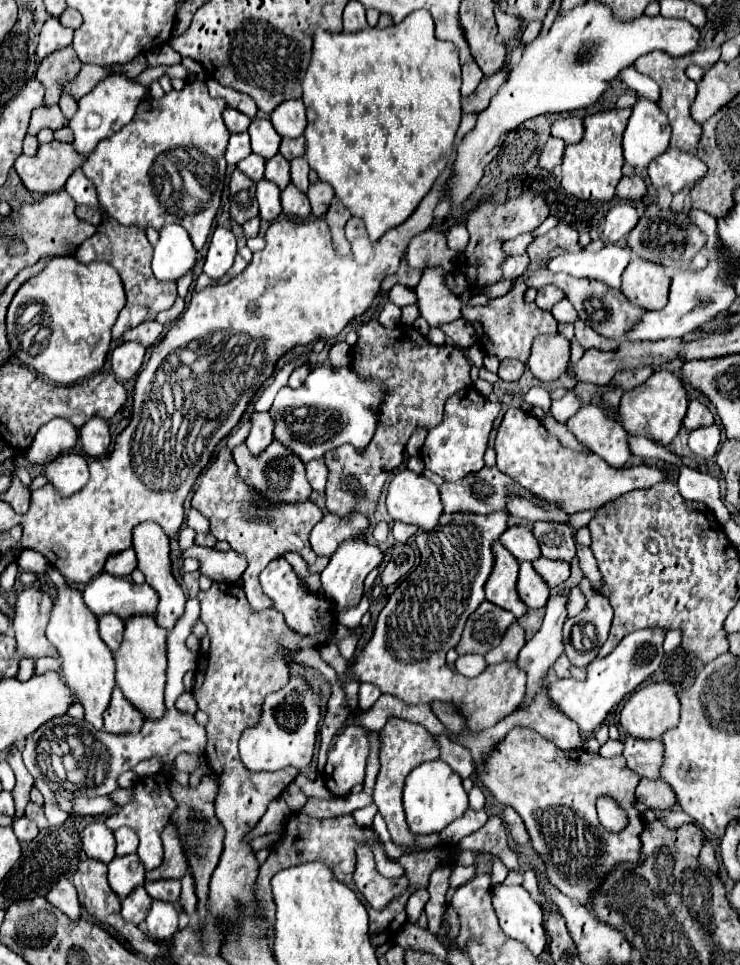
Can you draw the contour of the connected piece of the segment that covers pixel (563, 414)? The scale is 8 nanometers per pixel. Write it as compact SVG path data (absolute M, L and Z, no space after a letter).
M569 392L567 396L563 396L563 398L559 398L559 400L553 400L553 404L551 404L551 414L553 414L553 418L555 418L557 422L563 424L563 420L569 418L569 416L573 416L573 414L579 410L579 406L581 406L581 404L577 404L577 398L573 396L573 392Z

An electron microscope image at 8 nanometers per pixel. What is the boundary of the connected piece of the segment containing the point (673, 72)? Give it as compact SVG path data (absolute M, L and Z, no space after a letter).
M657 50L657 52L649 52L649 54L641 56L635 62L635 68L637 68L637 72L647 74L649 78L653 78L659 84L659 88L661 88L659 108L667 114L671 130L673 130L671 132L671 148L697 154L697 144L699 144L699 138L701 138L701 124L697 124L691 118L691 114L689 114L689 108L691 108L691 104L695 100L695 92L697 92L697 84L685 74L685 70L687 70L689 64L695 64L695 54L673 58L667 52Z

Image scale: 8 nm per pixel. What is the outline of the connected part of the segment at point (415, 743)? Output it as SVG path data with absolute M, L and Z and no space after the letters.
M399 718L389 720L381 734L383 734L383 746L381 746L381 752L379 752L381 768L379 768L379 774L377 774L377 784L375 784L375 794L373 796L375 796L375 804L377 804L379 812L381 812L381 816L387 822L387 828L391 832L391 840L399 848L407 850L409 854L433 848L433 846L441 844L439 834L413 834L409 830L409 824L407 824L407 818L405 818L405 812L403 812L403 796L401 796L401 792L403 792L405 776L415 766L419 766L421 762L437 758L437 744L433 744L433 736L423 726L411 724L407 720L399 720Z

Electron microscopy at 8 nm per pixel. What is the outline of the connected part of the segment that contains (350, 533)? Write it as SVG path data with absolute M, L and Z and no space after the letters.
M325 514L323 520L317 522L311 532L311 546L317 556L331 558L343 542L357 540L359 536L365 538L367 528L369 520L365 516L339 518L333 514Z

